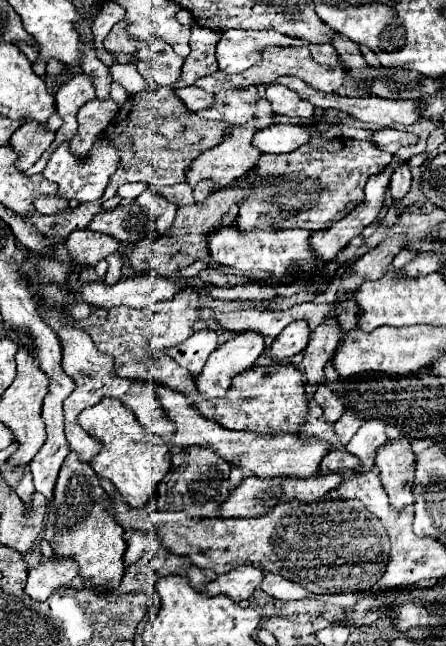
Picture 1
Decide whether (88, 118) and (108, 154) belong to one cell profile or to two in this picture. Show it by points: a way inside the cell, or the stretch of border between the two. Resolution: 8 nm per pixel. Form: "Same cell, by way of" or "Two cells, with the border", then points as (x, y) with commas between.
Two cells, with the border (69, 142), (72, 153), (75, 153), (78, 157), (85, 157), (90, 152), (96, 139), (104, 132)

